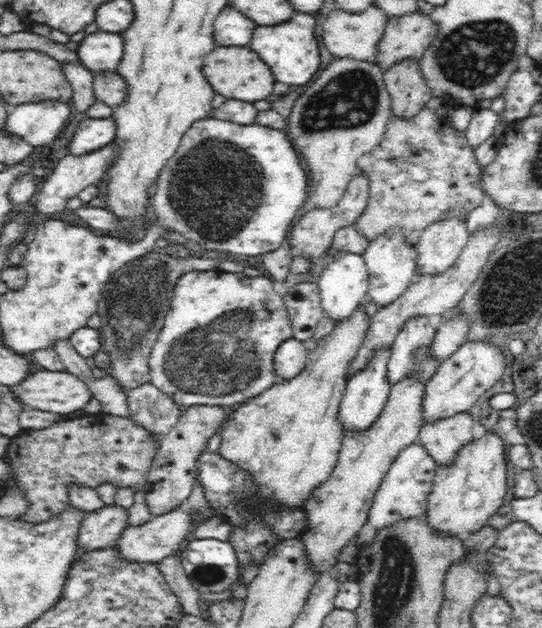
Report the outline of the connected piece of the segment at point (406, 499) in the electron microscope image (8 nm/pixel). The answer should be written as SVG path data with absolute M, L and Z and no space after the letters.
M418 441L403 448L397 459L391 464L390 470L386 473L385 479L376 491L374 502L368 512L366 525L360 529L354 543L366 546L373 543L377 532L382 528L391 527L401 520L410 518L421 518L426 515L428 497L431 493L434 479L436 478L438 464L430 456L430 453Z

